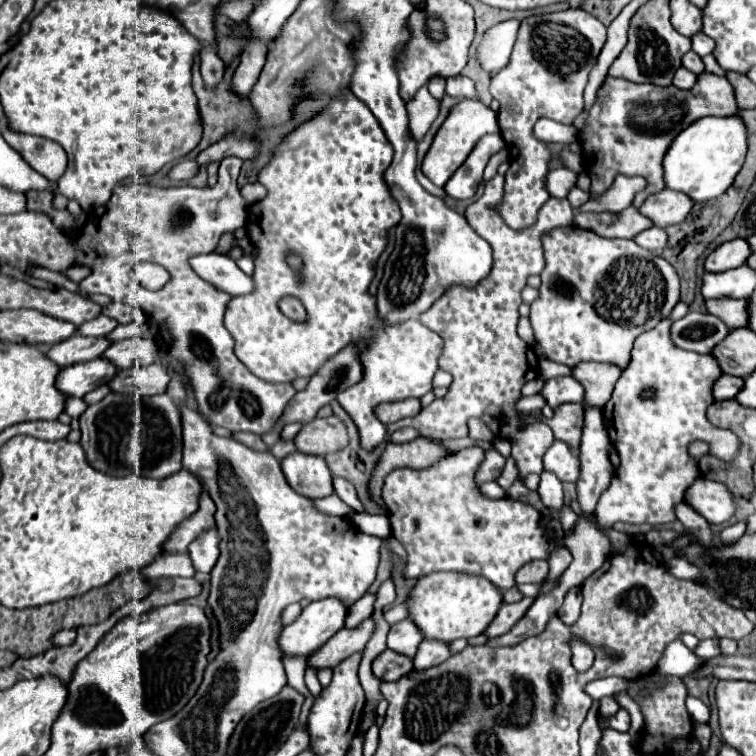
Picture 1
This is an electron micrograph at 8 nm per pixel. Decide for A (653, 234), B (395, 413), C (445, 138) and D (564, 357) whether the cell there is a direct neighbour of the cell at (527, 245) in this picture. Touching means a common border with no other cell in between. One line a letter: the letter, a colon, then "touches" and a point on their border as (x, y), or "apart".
A: apart
B: touches (404, 417)
C: apart
D: touches (542, 244)

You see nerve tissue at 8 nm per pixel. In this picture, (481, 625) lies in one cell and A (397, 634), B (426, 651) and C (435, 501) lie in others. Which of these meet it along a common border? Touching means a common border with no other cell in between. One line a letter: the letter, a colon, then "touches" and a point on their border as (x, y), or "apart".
A: touches (417, 626)
B: touches (437, 639)
C: touches (464, 572)

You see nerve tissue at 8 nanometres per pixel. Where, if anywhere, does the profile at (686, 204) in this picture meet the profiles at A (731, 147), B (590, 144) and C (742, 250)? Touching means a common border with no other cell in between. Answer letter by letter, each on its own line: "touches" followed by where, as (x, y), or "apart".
A: touches (683, 192)
B: touches (651, 195)
C: apart

